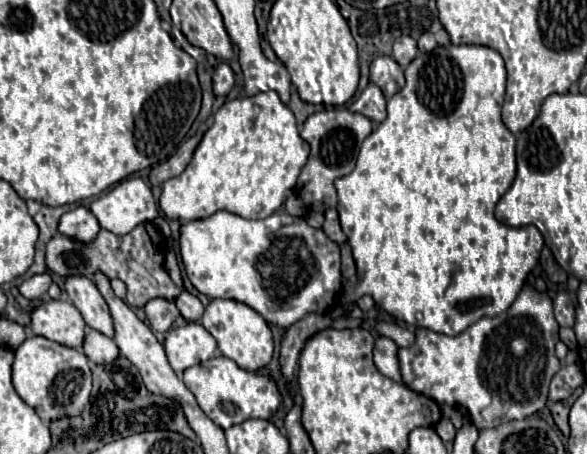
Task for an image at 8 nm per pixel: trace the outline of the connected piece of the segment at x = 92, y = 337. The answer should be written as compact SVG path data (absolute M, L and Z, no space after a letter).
M92 328L86 330L84 352L92 364L110 364L110 362L118 360L118 356L120 356L118 346L110 338L106 338L104 334L100 334Z

